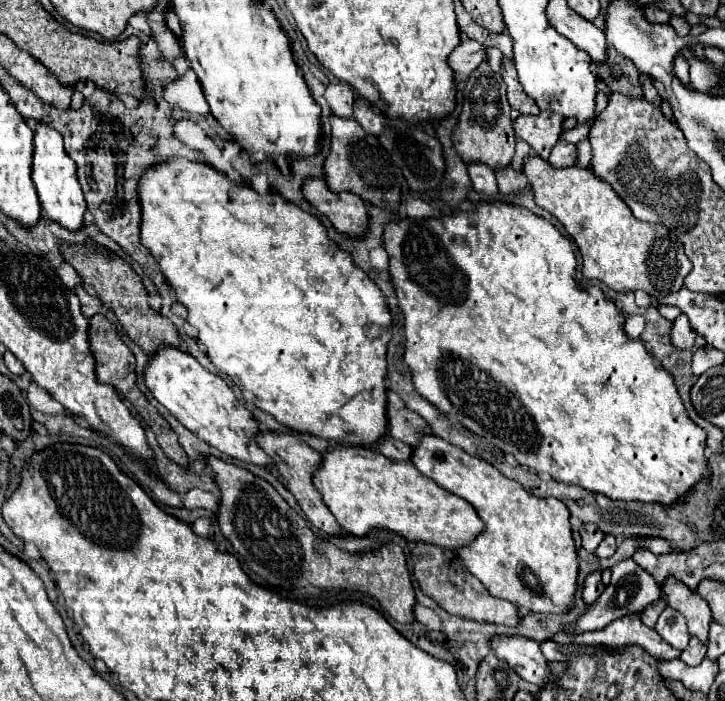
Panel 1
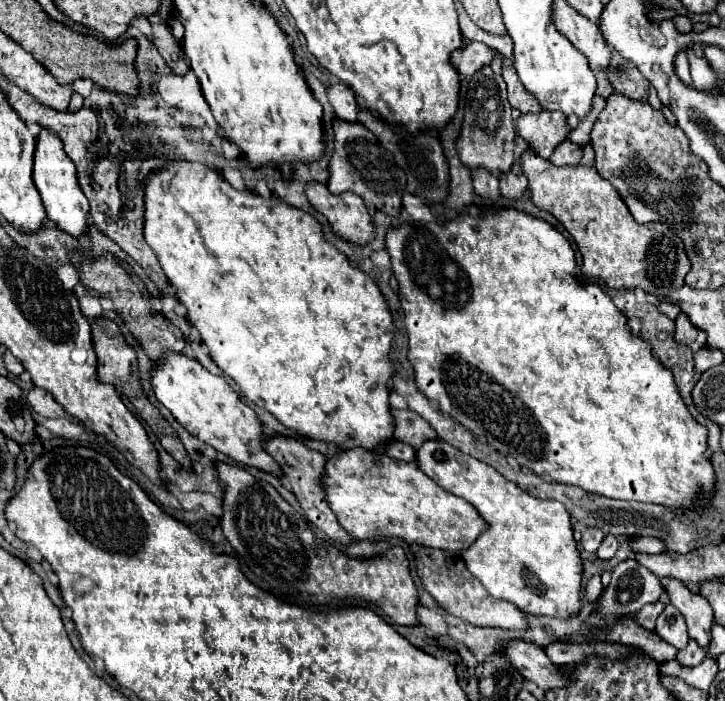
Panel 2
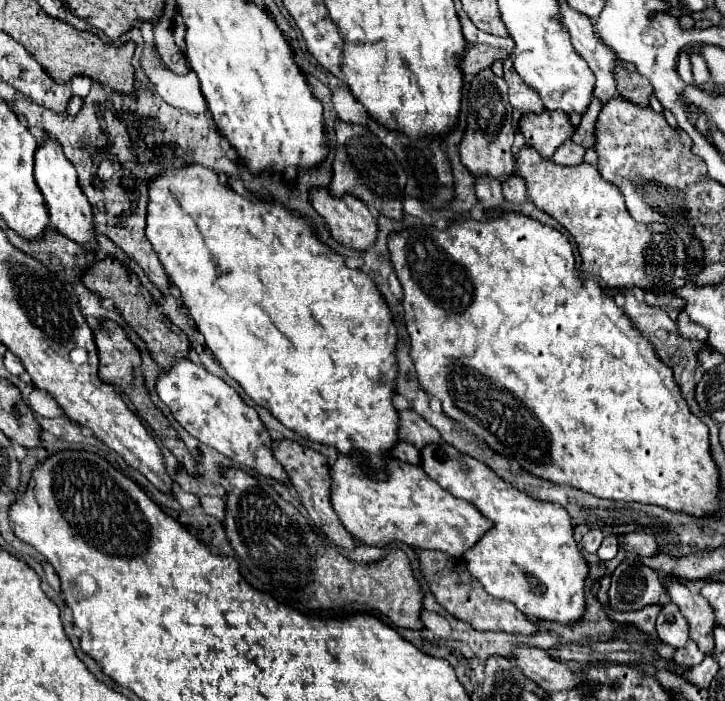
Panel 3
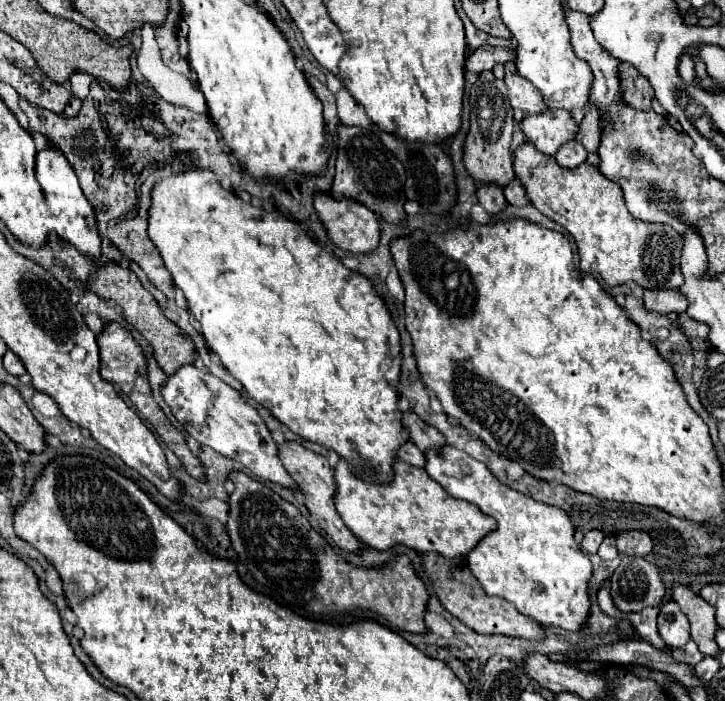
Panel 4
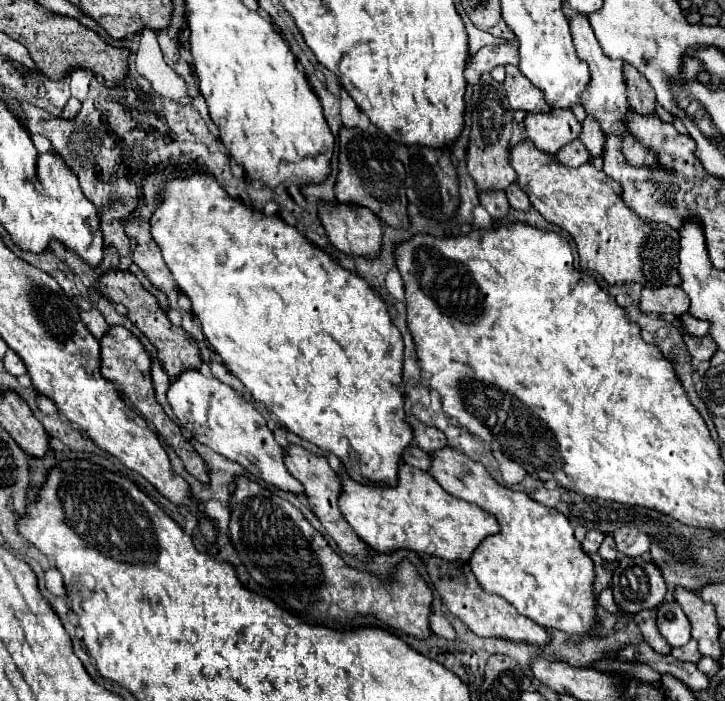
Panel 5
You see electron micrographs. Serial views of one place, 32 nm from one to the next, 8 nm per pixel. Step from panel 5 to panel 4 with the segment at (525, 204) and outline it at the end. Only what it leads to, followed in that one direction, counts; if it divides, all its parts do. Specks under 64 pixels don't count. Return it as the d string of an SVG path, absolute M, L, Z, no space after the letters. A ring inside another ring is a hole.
M514 178L512 182L508 182L504 186L504 196L510 204L516 204L516 206L524 206L528 204L528 198L526 198L526 192L524 192L524 186L520 186L520 180Z

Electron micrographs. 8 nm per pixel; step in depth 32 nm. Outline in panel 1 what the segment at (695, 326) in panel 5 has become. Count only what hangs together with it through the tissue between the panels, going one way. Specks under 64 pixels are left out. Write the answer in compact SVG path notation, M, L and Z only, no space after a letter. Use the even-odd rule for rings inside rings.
M680 314L680 316L674 320L674 326L672 326L672 344L676 344L676 348L696 350L696 348L704 346L704 338L700 338L698 334L694 334L694 332L690 330L688 318L686 318L684 314Z

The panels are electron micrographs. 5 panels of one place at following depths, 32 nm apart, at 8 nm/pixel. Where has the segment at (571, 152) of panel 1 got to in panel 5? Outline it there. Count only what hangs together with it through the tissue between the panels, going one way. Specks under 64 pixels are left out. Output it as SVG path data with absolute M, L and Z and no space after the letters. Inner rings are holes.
M572 140L564 148L560 148L556 158L564 166L580 166L590 160L590 152L584 148L584 144L580 140Z

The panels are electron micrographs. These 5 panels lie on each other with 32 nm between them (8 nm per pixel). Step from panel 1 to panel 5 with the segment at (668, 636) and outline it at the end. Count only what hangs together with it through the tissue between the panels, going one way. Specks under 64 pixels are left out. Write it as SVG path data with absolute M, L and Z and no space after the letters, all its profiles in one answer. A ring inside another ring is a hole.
M678 602L658 606L658 630L672 648L684 646L690 640L690 622Z

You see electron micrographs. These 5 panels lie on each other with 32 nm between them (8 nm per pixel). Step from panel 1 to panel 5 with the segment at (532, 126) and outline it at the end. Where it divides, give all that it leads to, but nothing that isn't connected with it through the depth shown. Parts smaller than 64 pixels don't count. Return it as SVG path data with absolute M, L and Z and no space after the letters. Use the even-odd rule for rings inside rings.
M552 109L544 114L528 114L524 118L524 130L538 150L554 154L578 138L580 122L570 109Z

